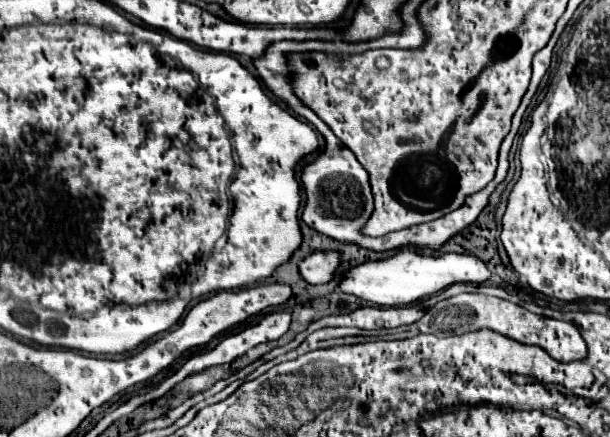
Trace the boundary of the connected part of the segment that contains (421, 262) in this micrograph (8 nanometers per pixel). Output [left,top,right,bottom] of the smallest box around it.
[338,249,490,307]

